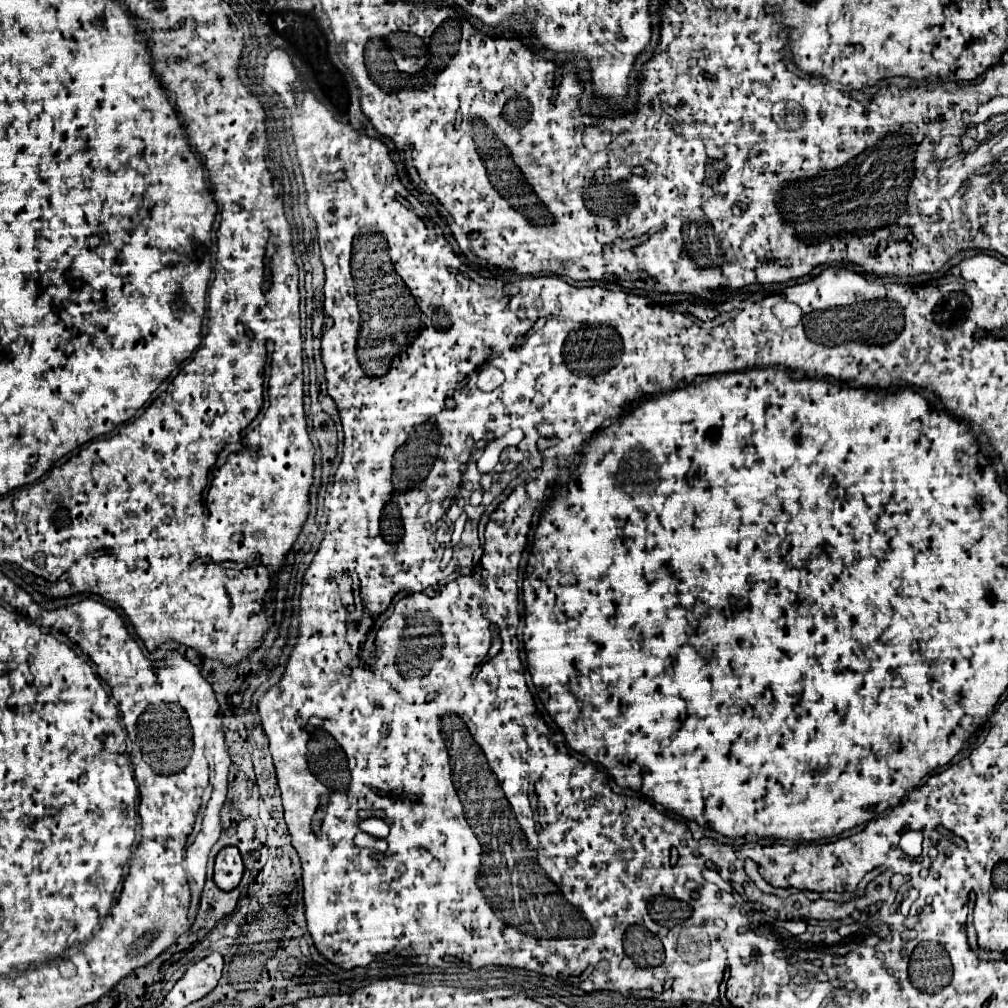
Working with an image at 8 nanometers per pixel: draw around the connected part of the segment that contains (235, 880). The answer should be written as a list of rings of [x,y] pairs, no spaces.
[[[225,847],[215,859],[215,883],[223,891],[231,891],[239,885],[243,875],[243,861],[235,847]]]

